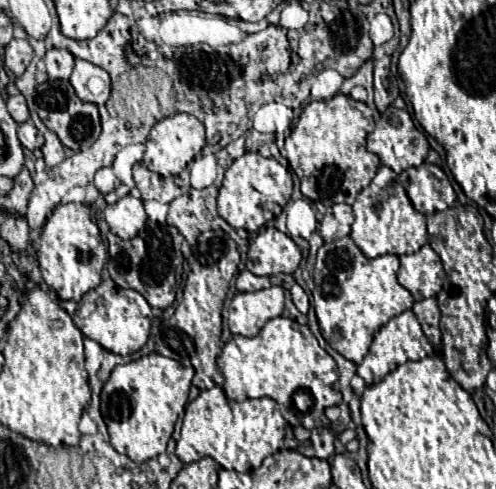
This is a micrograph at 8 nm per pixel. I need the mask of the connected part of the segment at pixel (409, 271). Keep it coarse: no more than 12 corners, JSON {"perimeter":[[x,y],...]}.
{"perimeter":[[425,244],[401,256],[397,280],[415,300],[441,292],[441,258]]}

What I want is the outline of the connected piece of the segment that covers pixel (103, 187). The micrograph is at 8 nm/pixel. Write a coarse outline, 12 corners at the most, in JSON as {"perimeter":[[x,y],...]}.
{"perimeter":[[101,168],[93,184],[101,194],[117,186],[111,168]]}

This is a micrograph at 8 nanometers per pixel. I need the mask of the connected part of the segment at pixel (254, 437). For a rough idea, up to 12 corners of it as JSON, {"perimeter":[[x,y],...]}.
{"perimeter":[[213,386],[187,404],[177,456],[259,468],[283,446],[275,400]]}

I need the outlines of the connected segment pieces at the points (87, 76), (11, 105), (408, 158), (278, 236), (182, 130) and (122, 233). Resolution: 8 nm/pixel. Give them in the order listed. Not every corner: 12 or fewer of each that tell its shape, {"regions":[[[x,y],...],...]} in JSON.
{"regions":[[[75,60],[69,82],[83,102],[103,106],[109,74]],[[21,94],[7,96],[7,110],[15,122],[29,120]],[[389,106],[367,150],[401,174],[425,162],[429,142],[407,110]],[[273,224],[249,244],[247,270],[293,274],[297,244]],[[191,114],[157,122],[143,164],[177,176],[205,146]],[[127,194],[105,208],[113,234],[131,240],[145,226],[141,200]]]}

